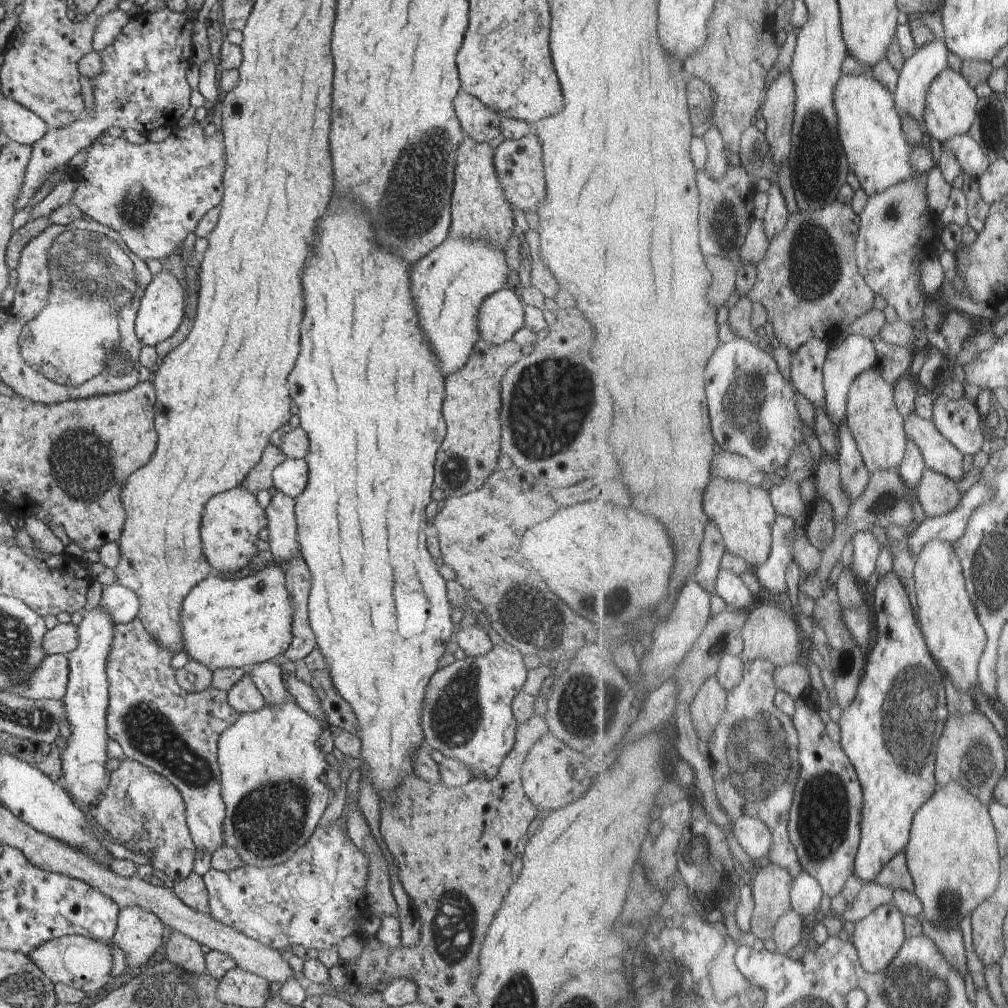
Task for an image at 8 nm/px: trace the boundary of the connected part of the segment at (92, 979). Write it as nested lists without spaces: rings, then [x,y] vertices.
[[[62,935],[49,940],[29,952],[32,962],[53,982],[66,984],[84,992],[96,992],[110,980],[112,970],[111,948],[96,939],[82,935]]]

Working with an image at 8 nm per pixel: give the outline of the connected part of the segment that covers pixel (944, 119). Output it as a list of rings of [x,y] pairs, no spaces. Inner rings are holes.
[[[946,69],[935,81],[927,100],[927,130],[942,144],[960,135],[972,132],[979,117],[978,92],[973,84],[960,72]]]

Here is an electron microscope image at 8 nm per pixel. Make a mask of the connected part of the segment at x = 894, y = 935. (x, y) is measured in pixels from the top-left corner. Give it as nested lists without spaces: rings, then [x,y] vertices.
[[[896,903],[881,906],[874,914],[856,924],[853,937],[866,970],[871,973],[881,973],[897,959],[908,942],[906,914]]]

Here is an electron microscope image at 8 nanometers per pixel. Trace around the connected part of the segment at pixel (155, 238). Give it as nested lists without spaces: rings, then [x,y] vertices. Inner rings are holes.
[[[198,122],[159,143],[135,145],[123,136],[102,135],[88,148],[82,180],[70,202],[116,230],[138,258],[160,261],[194,232],[210,208],[221,204],[226,160],[223,132],[207,137]]]

